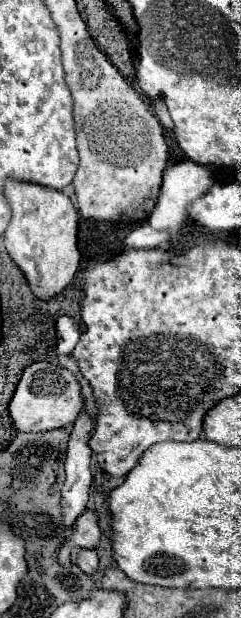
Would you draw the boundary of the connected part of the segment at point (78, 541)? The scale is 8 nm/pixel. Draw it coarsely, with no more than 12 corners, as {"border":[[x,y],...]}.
{"border":[[87,510],[77,518],[69,544],[95,548],[101,538],[97,516]]}

